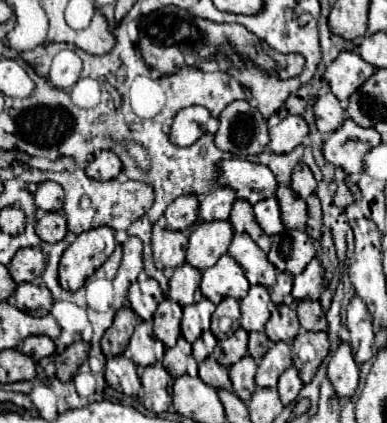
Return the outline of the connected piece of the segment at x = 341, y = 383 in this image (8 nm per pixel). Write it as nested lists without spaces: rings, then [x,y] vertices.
[[[341,344],[337,348],[337,352],[333,354],[333,358],[329,360],[327,378],[333,384],[333,388],[335,388],[339,398],[347,398],[349,400],[353,396],[353,392],[357,390],[359,366],[353,360],[349,344]]]

